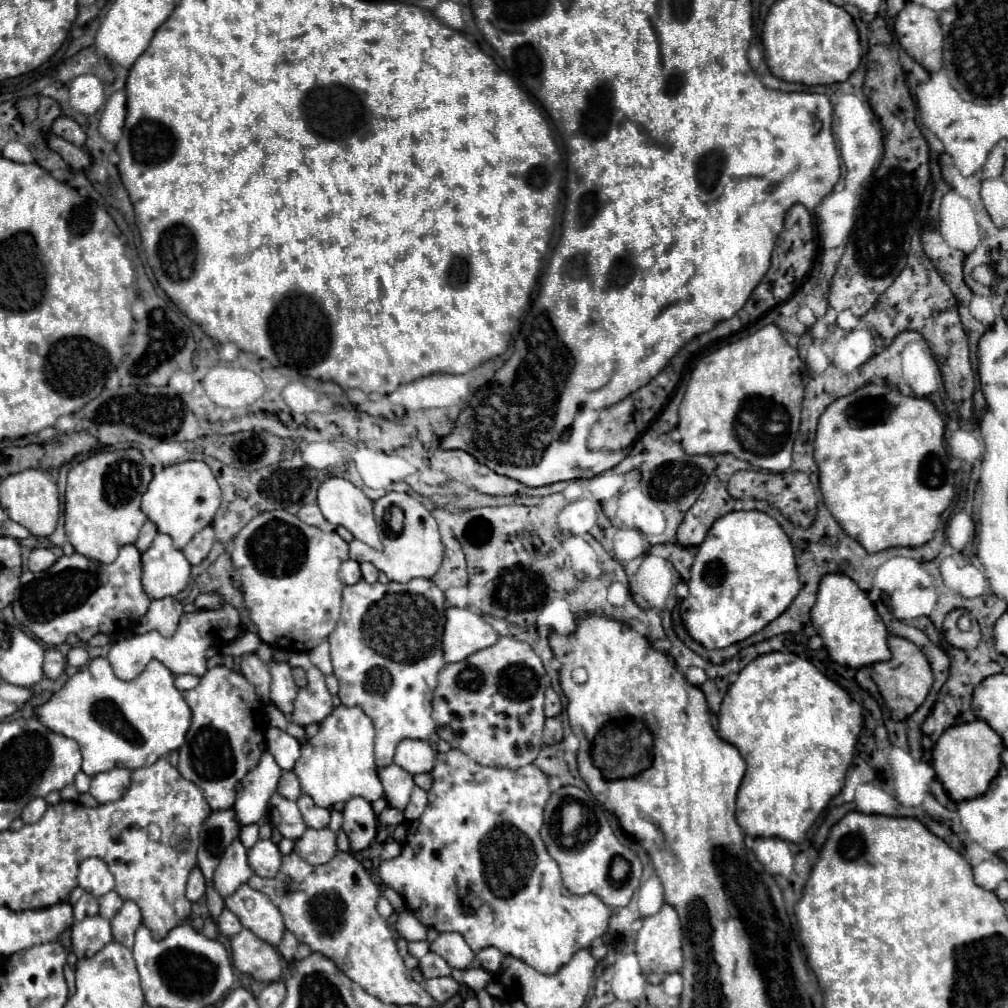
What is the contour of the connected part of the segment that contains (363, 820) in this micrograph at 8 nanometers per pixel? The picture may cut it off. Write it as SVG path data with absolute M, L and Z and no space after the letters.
M350 798L344 808L344 822L342 830L350 838L352 850L360 852L368 848L372 838L376 836L376 816L372 806L364 798Z

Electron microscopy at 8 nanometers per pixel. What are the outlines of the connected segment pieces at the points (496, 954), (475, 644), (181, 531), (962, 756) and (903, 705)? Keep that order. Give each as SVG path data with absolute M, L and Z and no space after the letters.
M482 948L478 954L476 954L476 964L480 968L484 968L486 972L496 972L500 968L504 960L504 954L498 950L498 948Z
M448 608L444 626L444 660L460 662L470 654L496 644L494 628L470 608Z
M182 462L166 466L154 474L148 492L142 496L142 512L156 524L158 532L168 534L176 548L184 548L194 534L208 526L220 506L218 482L204 462Z
M974 720L958 726L950 726L936 742L932 750L932 764L938 780L954 802L970 800L988 790L988 784L1000 770L1000 754L1004 750L1002 738L984 722Z
M890 636L888 647L891 651L891 658L888 662L876 662L872 666L872 678L878 684L878 690L890 708L890 714L894 720L904 720L910 714L916 712L916 708L924 702L930 686L932 686L932 668L924 652L900 636Z

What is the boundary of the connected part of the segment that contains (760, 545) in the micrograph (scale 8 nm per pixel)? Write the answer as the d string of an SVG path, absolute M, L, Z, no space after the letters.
M764 512L726 514L712 524L706 540L698 546L688 588L690 598L682 600L680 616L690 636L706 648L740 642L776 620L800 592L790 538Z

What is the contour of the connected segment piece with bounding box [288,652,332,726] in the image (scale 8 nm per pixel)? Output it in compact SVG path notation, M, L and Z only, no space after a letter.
M292 652L288 664L300 666L308 676L306 688L298 690L290 720L298 726L322 722L332 712L332 696L324 684L324 674L308 660L306 652Z

